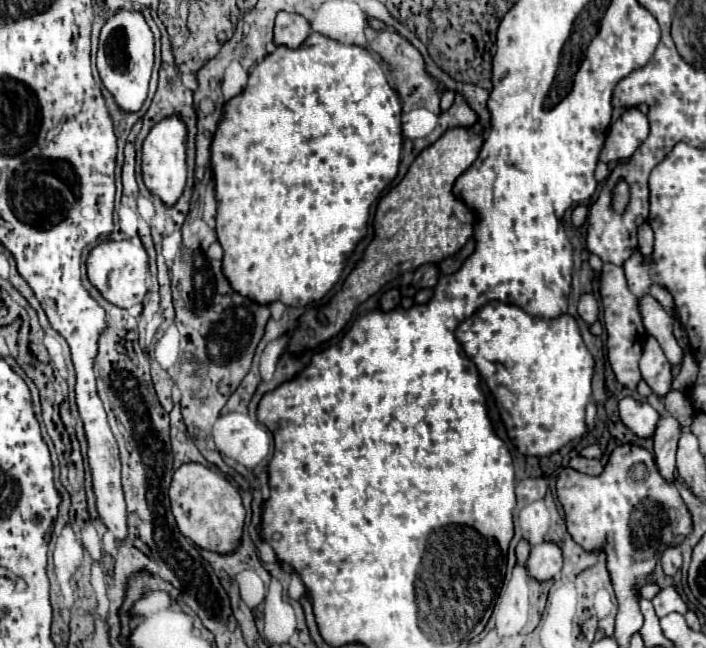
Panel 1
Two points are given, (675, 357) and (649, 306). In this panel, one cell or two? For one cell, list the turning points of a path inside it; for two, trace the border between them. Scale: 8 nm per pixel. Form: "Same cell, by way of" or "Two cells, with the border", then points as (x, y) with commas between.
Same cell, by way of (662, 332)

